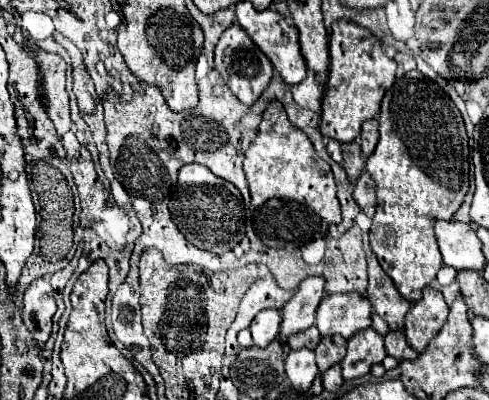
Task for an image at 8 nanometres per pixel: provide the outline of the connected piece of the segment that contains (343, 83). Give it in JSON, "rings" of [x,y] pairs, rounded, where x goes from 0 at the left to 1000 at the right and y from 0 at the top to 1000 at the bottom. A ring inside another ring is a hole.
{"rings":[[[689,50],[673,95],[673,185],[656,240],[656,335],[689,355],[722,355],[738,330],[738,310],[771,290],[787,225],[808,205],[808,175],[808,150],[783,135],[779,105],[755,75]]]}

